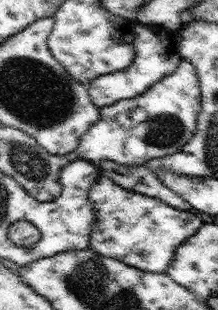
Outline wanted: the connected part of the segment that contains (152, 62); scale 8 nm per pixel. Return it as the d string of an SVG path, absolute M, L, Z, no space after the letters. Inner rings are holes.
M138 20L137 22L133 22L133 24L133 33L135 34L133 45L136 51L133 63L124 70L116 70L106 75L97 76L95 80L91 82L87 91L96 106L105 107L118 102L120 99L131 99L146 92L153 84L156 84L156 82L162 80L165 76L172 74L182 60L182 57L177 51L181 41L179 31L165 30L156 25L142 24L138 22Z

